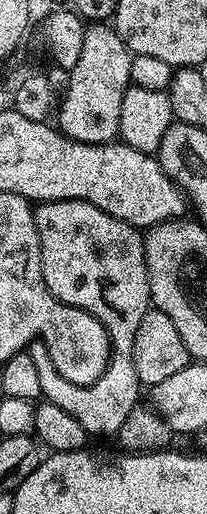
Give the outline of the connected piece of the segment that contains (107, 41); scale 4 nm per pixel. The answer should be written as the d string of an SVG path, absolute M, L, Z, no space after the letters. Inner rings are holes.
M92 22L87 26L89 28L85 30L84 37L80 42L78 40L80 53L77 56L75 53L74 63L66 76L64 101L58 104L58 128L69 140L83 144L107 144L118 136L122 98L133 83L134 56L124 45L124 39L115 27L104 22Z

